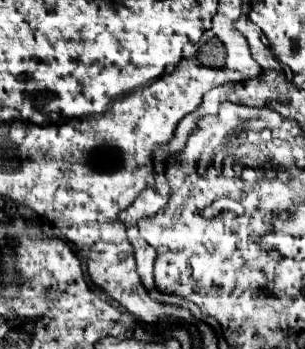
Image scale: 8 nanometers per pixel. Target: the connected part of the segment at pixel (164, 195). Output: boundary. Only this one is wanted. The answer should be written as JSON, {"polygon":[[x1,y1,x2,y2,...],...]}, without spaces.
{"polygon":[[155,159,155,189,145,189,135,203,119,213,119,219,127,225,137,229,139,221,143,217,155,215,159,209,163,209,169,201,169,181,165,177,165,163,163,159]]}

